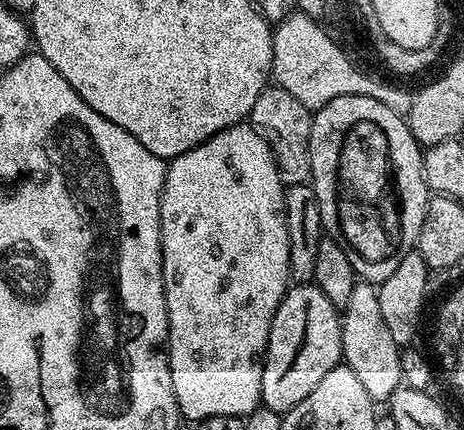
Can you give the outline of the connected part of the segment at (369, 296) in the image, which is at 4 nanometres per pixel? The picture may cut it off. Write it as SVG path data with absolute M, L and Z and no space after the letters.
M368 281L354 282L351 297L345 303L341 315L341 358L344 366L359 377L363 389L375 401L387 401L401 381L401 351L395 337L387 330L383 321L383 313L379 310L377 287Z

